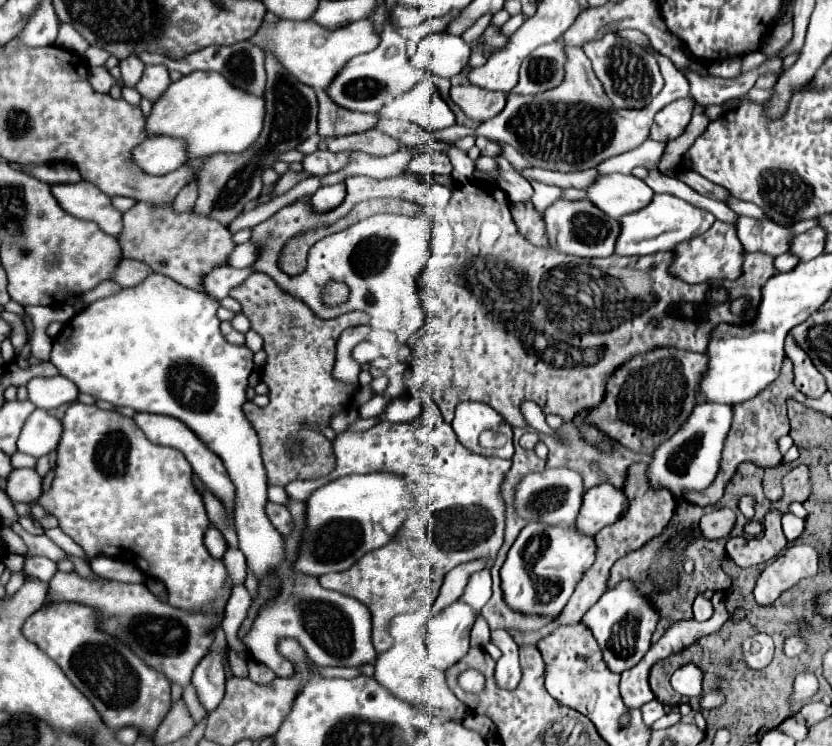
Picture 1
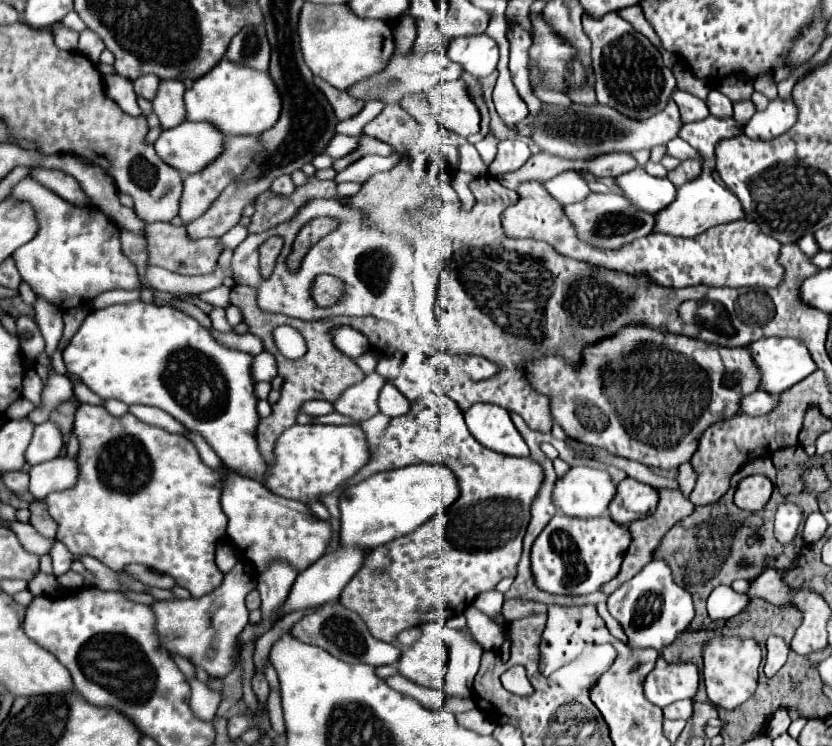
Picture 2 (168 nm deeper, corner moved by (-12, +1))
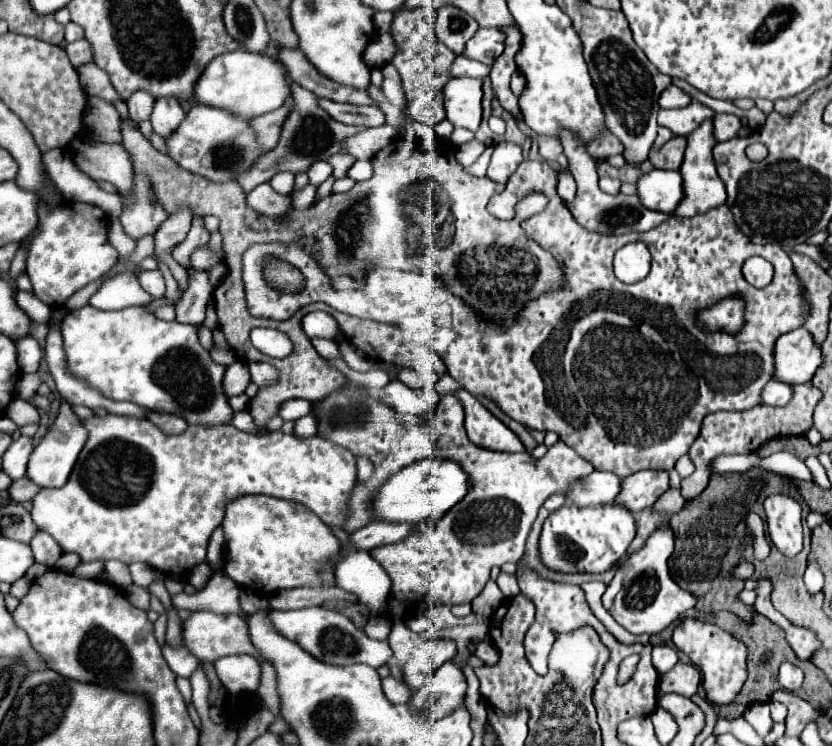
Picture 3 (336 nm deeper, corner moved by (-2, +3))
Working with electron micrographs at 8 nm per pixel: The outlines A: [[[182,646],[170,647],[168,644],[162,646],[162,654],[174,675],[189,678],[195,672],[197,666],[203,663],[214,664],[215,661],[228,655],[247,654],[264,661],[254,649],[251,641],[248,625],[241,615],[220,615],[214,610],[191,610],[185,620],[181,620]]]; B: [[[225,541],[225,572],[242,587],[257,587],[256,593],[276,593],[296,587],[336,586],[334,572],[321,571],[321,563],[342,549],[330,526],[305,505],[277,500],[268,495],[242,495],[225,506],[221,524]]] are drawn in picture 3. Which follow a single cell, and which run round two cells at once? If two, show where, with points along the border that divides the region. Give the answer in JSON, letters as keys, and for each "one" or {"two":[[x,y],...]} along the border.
{"A":{"two":[[183,643],[191,653],[200,663]]},"B":"one"}

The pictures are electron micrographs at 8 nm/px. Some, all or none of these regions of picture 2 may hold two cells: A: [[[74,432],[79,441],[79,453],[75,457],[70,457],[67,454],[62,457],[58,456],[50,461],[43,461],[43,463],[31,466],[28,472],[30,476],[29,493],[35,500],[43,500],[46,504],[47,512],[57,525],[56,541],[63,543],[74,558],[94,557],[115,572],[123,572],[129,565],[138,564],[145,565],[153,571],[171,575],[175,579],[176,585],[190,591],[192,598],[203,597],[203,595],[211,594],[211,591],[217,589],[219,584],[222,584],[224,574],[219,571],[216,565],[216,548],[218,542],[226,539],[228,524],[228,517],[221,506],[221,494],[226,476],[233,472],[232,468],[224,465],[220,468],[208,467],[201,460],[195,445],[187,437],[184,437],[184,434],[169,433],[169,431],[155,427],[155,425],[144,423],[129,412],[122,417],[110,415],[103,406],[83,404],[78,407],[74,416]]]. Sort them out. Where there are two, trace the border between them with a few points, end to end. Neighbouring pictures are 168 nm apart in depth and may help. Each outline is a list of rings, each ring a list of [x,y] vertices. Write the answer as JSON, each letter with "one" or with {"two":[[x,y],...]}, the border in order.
{"A":{"two":[[76,455],[78,462],[77,482],[70,488],[50,492],[41,499]]}}

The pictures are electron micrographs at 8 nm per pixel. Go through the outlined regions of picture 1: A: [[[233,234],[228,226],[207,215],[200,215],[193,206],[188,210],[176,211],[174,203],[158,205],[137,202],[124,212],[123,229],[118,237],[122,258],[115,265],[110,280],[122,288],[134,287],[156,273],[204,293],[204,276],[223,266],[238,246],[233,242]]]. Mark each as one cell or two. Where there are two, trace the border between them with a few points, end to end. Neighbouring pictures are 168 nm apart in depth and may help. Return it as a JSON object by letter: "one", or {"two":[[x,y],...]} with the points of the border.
{"A":{"two":[[122,257],[138,259],[152,272]]}}

